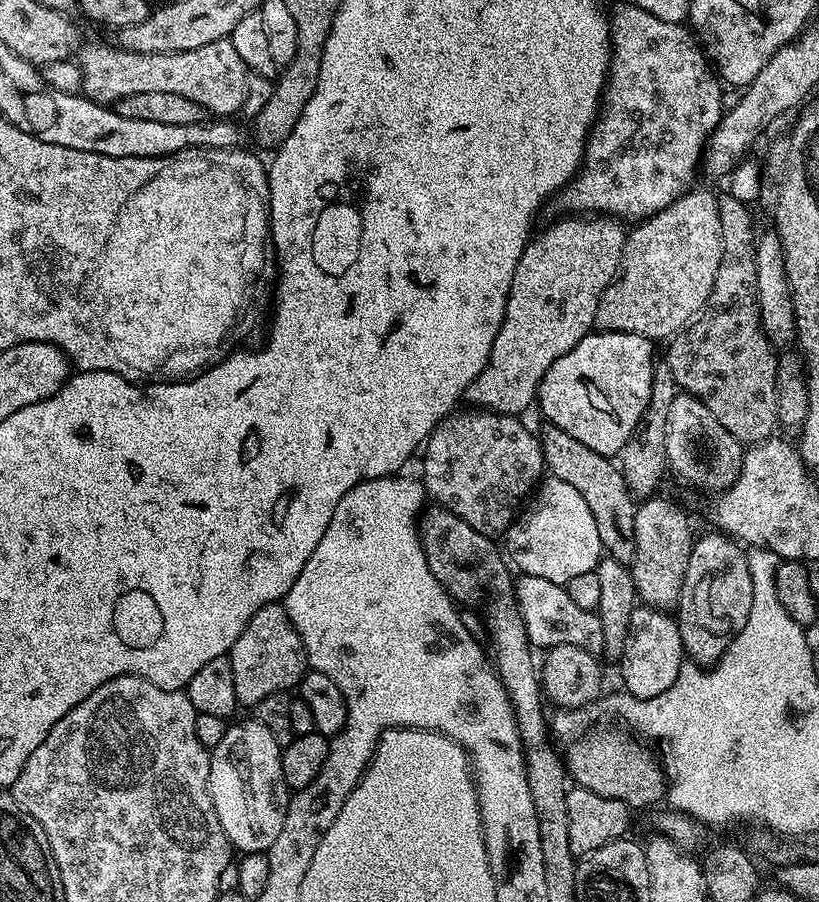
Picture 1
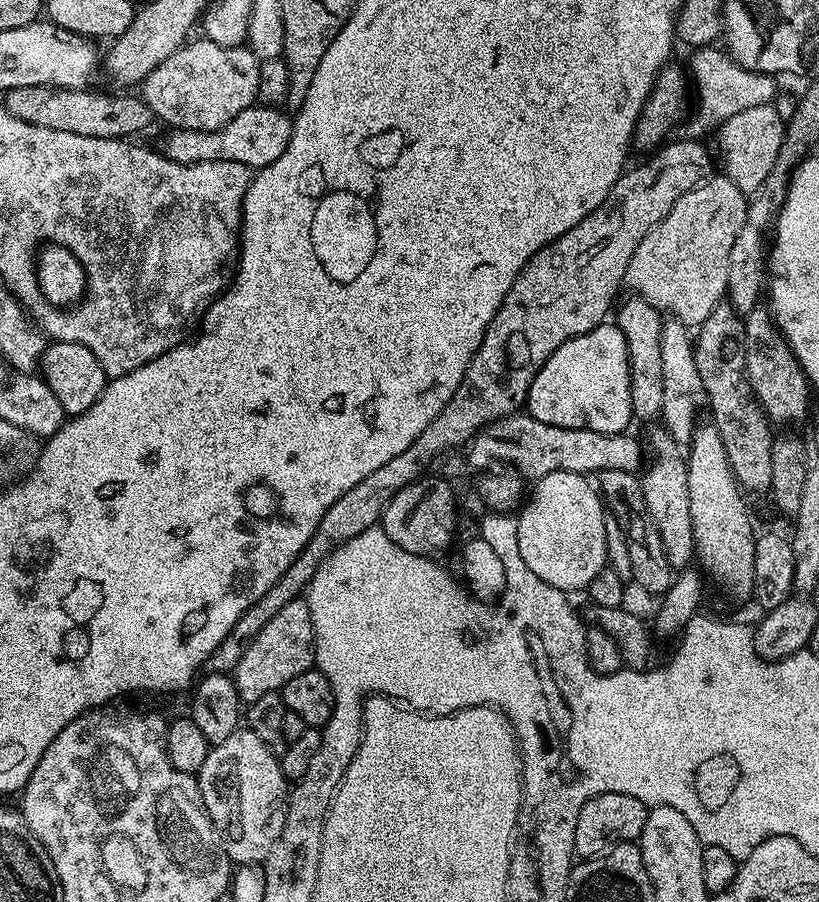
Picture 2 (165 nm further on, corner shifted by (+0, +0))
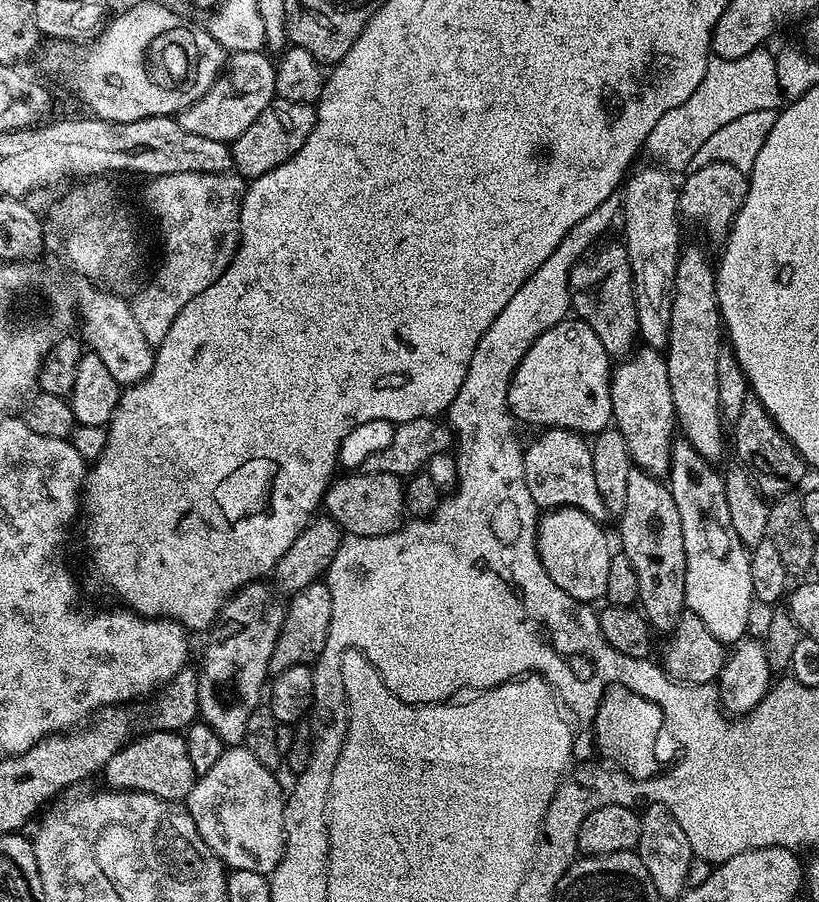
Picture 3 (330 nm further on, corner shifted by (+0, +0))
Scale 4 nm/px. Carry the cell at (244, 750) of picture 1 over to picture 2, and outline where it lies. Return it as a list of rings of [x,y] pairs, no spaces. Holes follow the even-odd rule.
[[[237,730],[221,744],[209,747],[206,762],[202,762],[198,773],[200,797],[204,803],[212,827],[215,828],[224,853],[233,865],[260,864],[270,854],[274,842],[282,834],[288,809],[289,781],[285,780],[280,769],[277,753],[258,738],[251,730]]]

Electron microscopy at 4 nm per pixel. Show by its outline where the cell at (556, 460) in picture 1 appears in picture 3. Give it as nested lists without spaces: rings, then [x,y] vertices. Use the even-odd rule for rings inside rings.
[[[634,470],[626,485],[626,510],[622,510],[618,524],[619,547],[637,574],[638,604],[644,619],[657,633],[671,633],[678,618],[686,611],[686,549],[683,545],[682,520],[669,485],[663,479]]]

